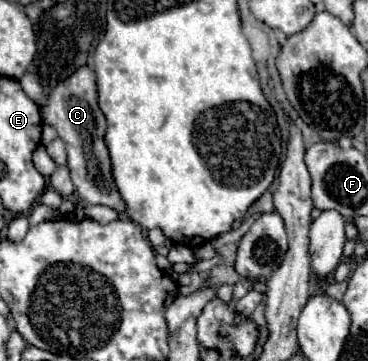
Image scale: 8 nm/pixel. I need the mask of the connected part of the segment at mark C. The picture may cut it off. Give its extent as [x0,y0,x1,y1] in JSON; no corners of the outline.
[41,66,127,212]

